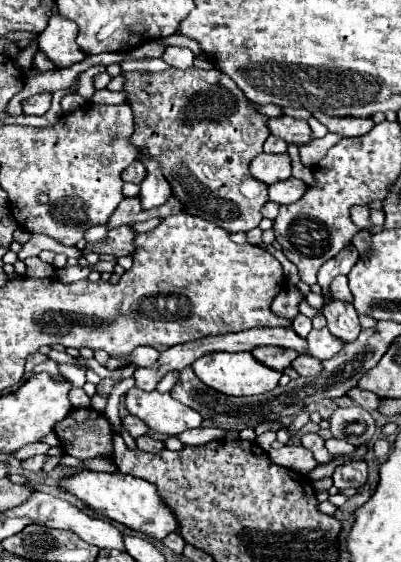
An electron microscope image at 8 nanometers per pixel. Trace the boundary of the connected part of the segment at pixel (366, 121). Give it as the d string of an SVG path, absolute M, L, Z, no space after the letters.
M316 112L314 116L324 126L328 126L328 132L336 132L340 136L362 136L362 134L370 132L372 126L374 126L372 118L354 118L354 116L348 116L348 118L332 118L332 116L326 116L322 112Z

